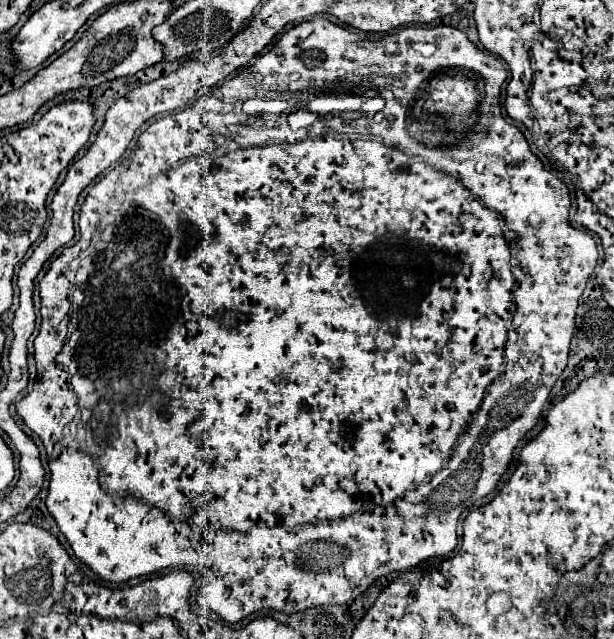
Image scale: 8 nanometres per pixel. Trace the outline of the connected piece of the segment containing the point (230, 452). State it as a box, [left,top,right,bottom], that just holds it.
[16,17,598,623]

